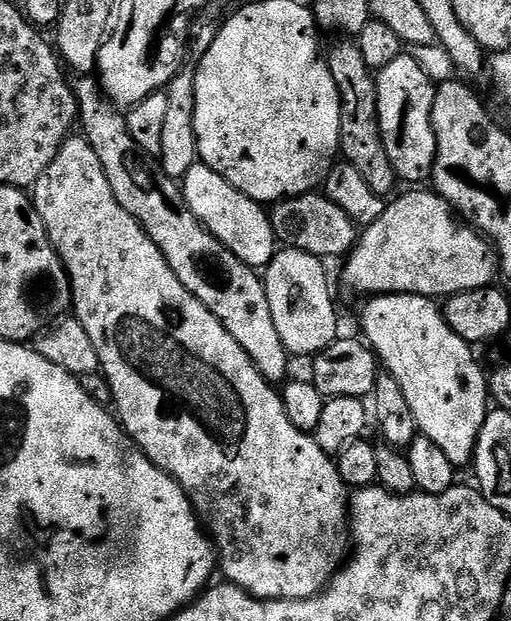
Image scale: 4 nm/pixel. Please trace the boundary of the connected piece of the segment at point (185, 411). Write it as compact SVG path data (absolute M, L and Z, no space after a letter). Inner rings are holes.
M68 136L53 163L49 163L47 170L36 179L33 186L33 200L37 215L41 215L49 239L57 255L63 260L63 266L67 268L71 280L74 320L79 321L81 327L85 327L85 333L89 335L89 339L93 339L93 347L97 347L99 368L111 388L114 408L119 408L117 417L123 430L157 468L164 469L169 476L175 478L175 482L181 488L186 489L200 522L213 538L217 550L218 568L221 573L223 569L224 575L227 576L224 578L259 601L300 601L326 589L332 577L348 560L349 550L353 545L349 524L349 486L338 474L338 467L332 454L321 451L312 434L302 433L297 427L293 427L293 423L289 423L289 415L285 415L280 390L259 374L257 367L241 347L241 343L237 343L237 339L233 339L233 335L225 331L221 322L187 290L185 283L177 279L173 267L169 267L157 243L153 243L153 239L149 239L141 223L133 219L133 215L129 215L129 211L125 211L121 203L117 203L113 187L109 187L109 179L105 179L101 159L97 159L97 151L88 143L86 137Z

